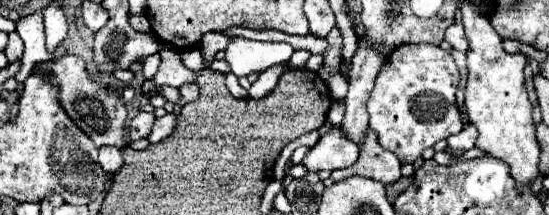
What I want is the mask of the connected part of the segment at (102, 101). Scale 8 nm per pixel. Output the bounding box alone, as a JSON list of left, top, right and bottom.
[39,57,129,149]

